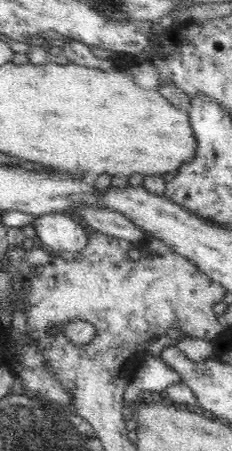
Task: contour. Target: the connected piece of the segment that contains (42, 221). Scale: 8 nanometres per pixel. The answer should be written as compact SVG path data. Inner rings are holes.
M72 214L40 215L33 221L33 226L40 238L38 245L53 254L60 250L78 254L78 250L82 250L88 242L84 229L85 223L76 219Z

